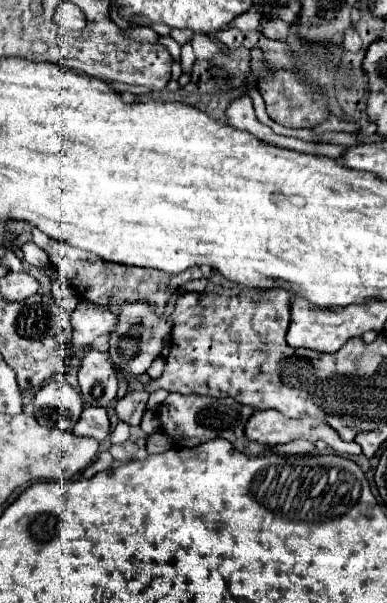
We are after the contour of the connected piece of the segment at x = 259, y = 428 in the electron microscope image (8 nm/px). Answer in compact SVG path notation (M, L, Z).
M256 410L244 430L246 438L258 444L286 444L296 438L304 438L310 442L324 440L330 448L338 450L340 454L354 454L358 456L362 448L356 442L344 442L338 432L334 432L326 422L314 420L314 418L288 418L284 414L278 414L278 410Z

